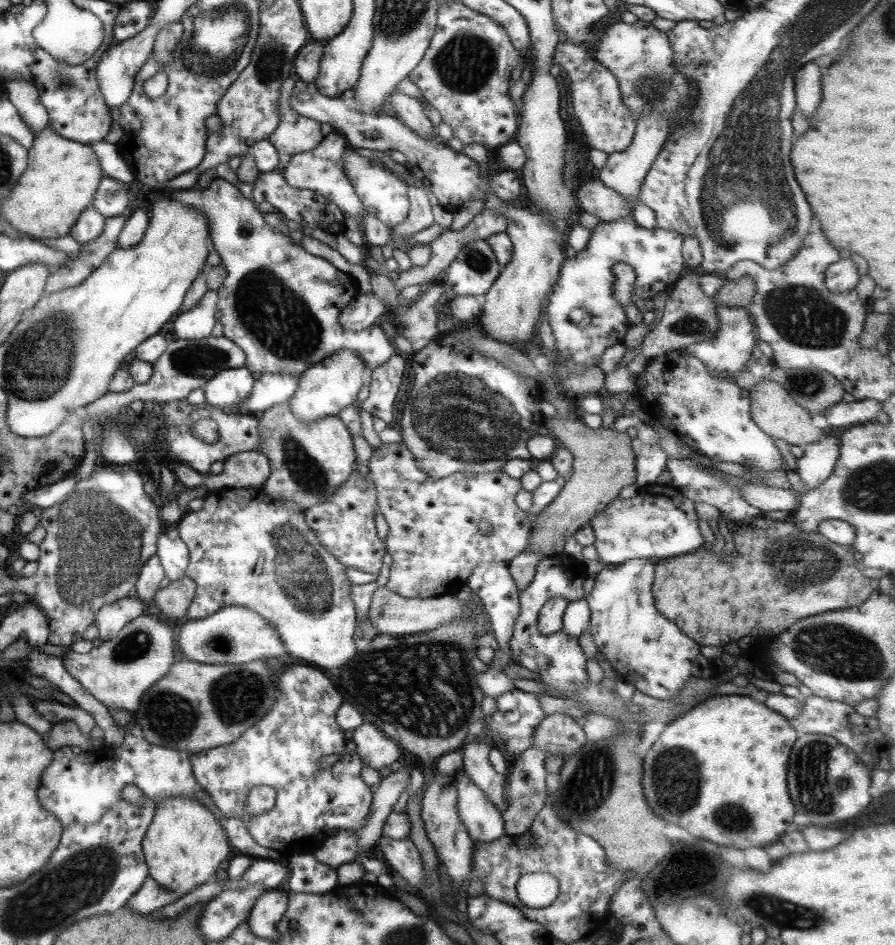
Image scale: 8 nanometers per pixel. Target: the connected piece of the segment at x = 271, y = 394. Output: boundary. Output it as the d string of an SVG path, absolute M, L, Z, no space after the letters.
M262 372L261 375L251 384L251 392L245 402L223 408L223 412L241 412L248 410L252 415L258 415L260 411L279 403L285 403L287 398L297 388L298 375L295 373L270 373Z

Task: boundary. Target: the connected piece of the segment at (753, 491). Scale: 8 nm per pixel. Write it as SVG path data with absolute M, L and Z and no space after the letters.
M745 482L740 487L743 501L757 508L762 514L771 511L787 511L790 515L798 508L798 496L791 489L772 488Z

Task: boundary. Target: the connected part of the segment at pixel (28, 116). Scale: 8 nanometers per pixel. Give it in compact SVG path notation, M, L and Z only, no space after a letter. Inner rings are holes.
M6 80L2 83L7 92L9 102L13 104L21 121L33 131L33 134L41 132L47 127L47 111L39 102L39 91L30 82L23 80Z

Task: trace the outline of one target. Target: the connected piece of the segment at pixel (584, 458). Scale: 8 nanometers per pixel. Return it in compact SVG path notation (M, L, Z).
M565 414L557 418L544 418L543 426L553 434L571 456L573 473L562 484L560 492L533 519L529 530L529 543L524 552L539 554L539 560L561 554L565 539L572 537L581 525L603 511L609 503L618 498L619 488L636 482L633 472L633 451L631 451L632 431L615 425L608 428L591 429L580 420L571 420Z

